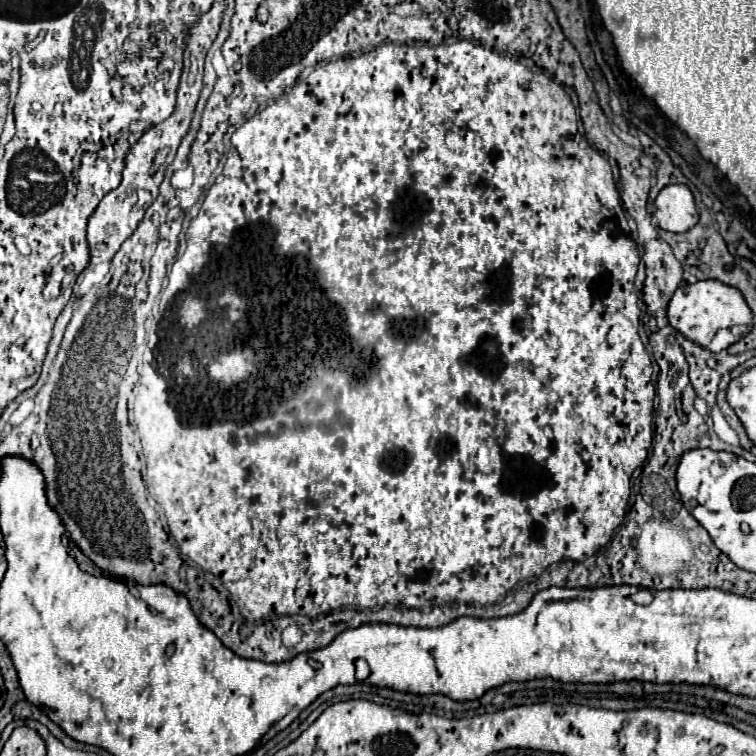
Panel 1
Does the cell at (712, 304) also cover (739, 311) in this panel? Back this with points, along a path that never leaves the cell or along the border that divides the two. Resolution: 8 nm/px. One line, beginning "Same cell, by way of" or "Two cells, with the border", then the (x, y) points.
Same cell, by way of (726, 310)

